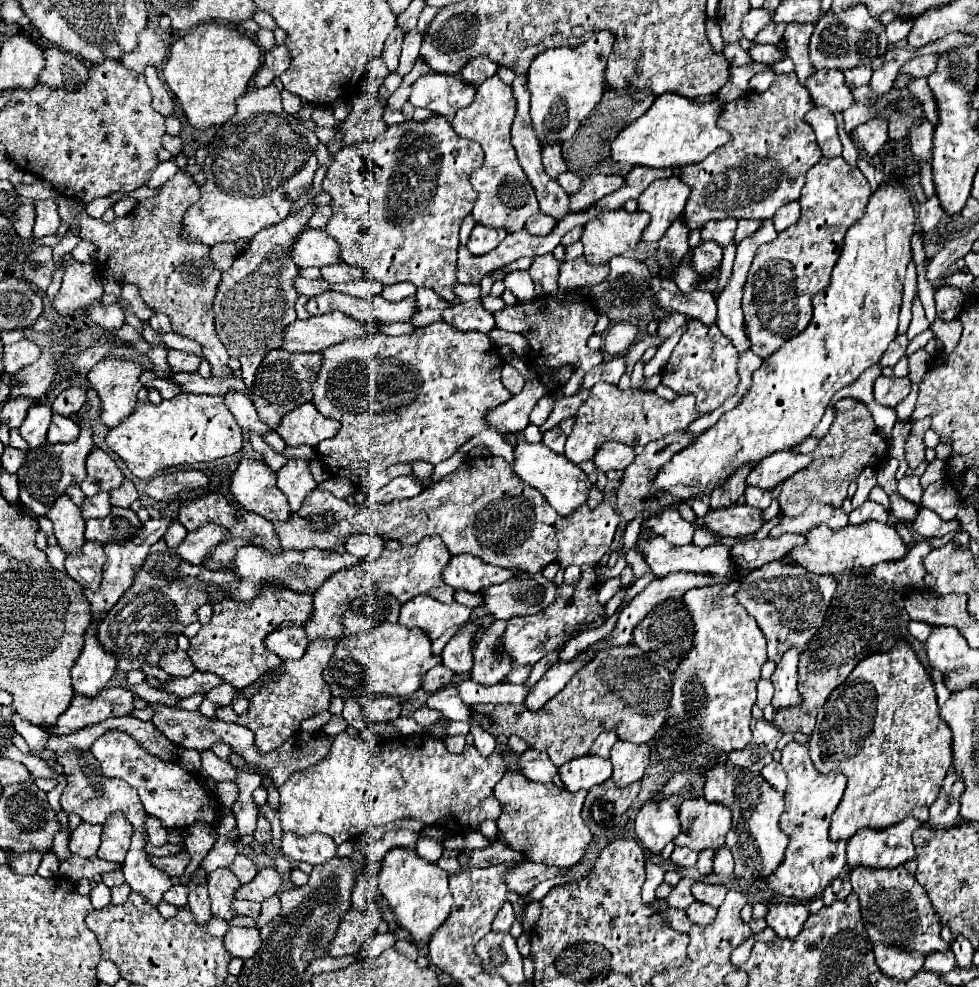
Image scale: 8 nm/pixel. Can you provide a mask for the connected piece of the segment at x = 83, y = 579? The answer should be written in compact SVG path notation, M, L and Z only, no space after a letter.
M85 542L81 556L67 556L67 574L83 588L97 592L101 586L101 570L105 564L105 552L99 542Z

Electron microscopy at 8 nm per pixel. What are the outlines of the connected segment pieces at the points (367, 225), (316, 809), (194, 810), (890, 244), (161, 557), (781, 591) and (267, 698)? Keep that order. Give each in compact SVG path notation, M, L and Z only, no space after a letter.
M441 116L393 124L371 142L355 142L339 150L325 174L323 190L333 198L333 218L325 230L339 242L341 260L361 268L365 280L377 280L385 286L407 280L417 288L431 288L441 298L457 302L453 284L459 226L475 206L475 190L469 178L479 164L483 164L483 150L479 144L459 138L451 122Z
M343 732L335 736L333 748L325 760L305 768L303 772L293 772L279 788L279 818L285 832L295 832L297 836L325 832L335 840L335 844L343 844L379 824L401 818L413 818L425 826L445 826L451 832L477 832L481 822L497 822L503 812L503 806L495 800L493 788L505 772L509 772L509 766L499 752L485 758L473 744L467 744L463 754L451 754L443 740L435 740L435 736L427 738L427 734L367 742Z
M107 730L103 736L99 736L91 746L91 754L101 764L105 776L121 778L139 792L141 804L145 806L147 814L161 818L163 828L183 830L195 822L205 822L215 826L213 822L217 820L219 812L217 798L211 792L207 792L203 780L197 780L179 762L161 760L149 754L133 736L121 730Z
M883 182L879 190L869 198L865 216L847 232L843 252L831 272L831 284L823 292L813 296L813 320L809 322L809 328L795 336L795 340L787 340L787 344L783 344L783 348L779 348L775 356L769 356L761 364L761 368L753 374L751 388L731 412L725 412L715 426L699 434L687 448L677 452L657 472L655 480L651 482L651 494L667 492L675 500L671 506L691 504L693 500L707 498L715 490L723 488L737 468L745 464L755 466L771 452L795 448L811 436L833 394L857 380L867 368L875 366L887 350L889 342L897 336L903 278L905 268L911 260L909 244L911 234L915 232L913 224L915 212L909 194L895 182Z
M243 546L235 556L231 572L215 572L211 568L203 568L203 564L189 564L187 560L179 558L173 548L167 548L165 552L153 552L139 566L139 572L135 572L131 588L117 600L117 604L97 626L97 640L107 652L115 656L117 672L141 670L143 664L159 666L159 656L163 656L163 652L173 652L177 648L179 634L183 634L191 622L197 622L197 608L211 604L213 598L229 594L249 602L255 596L259 584L283 586L295 592L315 592L319 584L323 584L331 574L351 568L357 562L359 560L347 552L337 554L319 548L309 548L305 552L283 550L271 554L265 548Z
M771 562L745 576L737 598L745 606L745 610L757 620L767 638L767 658L777 664L791 648L799 648L799 652L803 652L803 648L811 642L811 636L815 636L819 624L823 624L825 620L835 588L837 580L831 574L823 576L807 572L807 568L803 566Z
M335 640L313 642L299 660L285 662L285 672L281 678L277 678L275 682L263 684L259 688L259 692L249 700L249 712L239 716L237 724L253 730L255 744L261 754L279 748L293 732L299 730L299 726L305 718L311 718L329 708L331 690L329 690L327 682L321 678L321 672L329 662L335 644L337 644Z

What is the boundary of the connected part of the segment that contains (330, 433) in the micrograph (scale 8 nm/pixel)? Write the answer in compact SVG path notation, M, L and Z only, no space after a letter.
M303 404L289 412L275 432L285 440L287 446L317 446L321 440L333 438L339 430L337 420L329 420L313 404Z

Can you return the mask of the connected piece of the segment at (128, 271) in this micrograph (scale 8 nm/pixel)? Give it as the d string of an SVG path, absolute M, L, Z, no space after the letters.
M179 170L173 178L169 178L163 186L157 188L157 194L151 198L141 200L129 214L115 218L113 222L93 220L85 212L79 214L77 222L81 228L81 238L89 240L95 246L95 268L99 268L99 274L103 278L115 280L117 284L135 284L139 288L139 294L143 302L153 308L153 312L163 312L169 316L173 332L187 336L195 342L199 342L205 350L205 360L211 364L211 372L215 378L227 378L233 374L233 370L227 366L229 354L225 346L219 342L213 326L213 298L221 280L221 270L215 268L215 264L209 258L211 248L205 244L199 244L197 240L183 240L183 216L191 204L195 204L201 198L201 190L195 184L193 176L189 172Z

